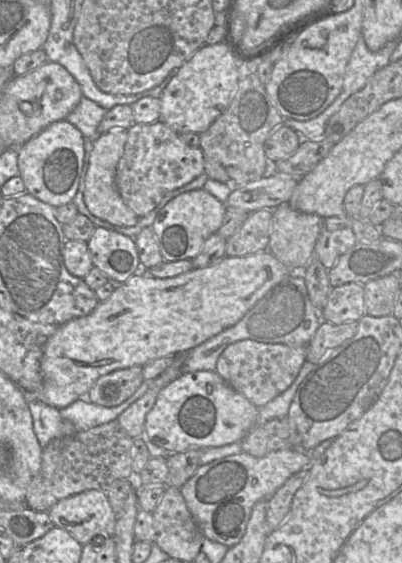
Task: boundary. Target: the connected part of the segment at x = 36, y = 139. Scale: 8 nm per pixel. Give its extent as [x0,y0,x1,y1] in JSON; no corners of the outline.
[18,119,84,208]

